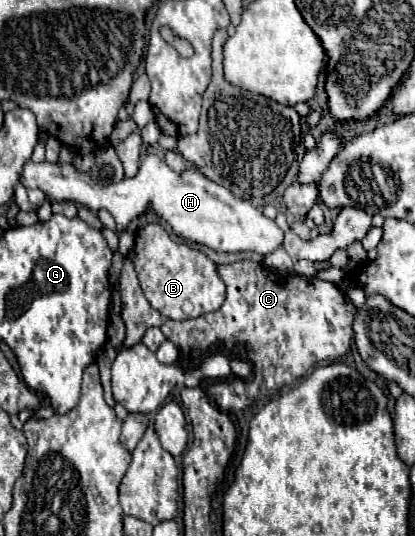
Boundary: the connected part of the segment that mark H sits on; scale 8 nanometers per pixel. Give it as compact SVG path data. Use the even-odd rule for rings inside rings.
M148 154L142 160L140 170L134 178L124 178L122 182L110 186L96 184L88 174L76 170L72 162L28 162L22 170L20 182L26 188L40 188L48 198L58 202L72 200L76 204L88 206L94 212L106 208L114 216L118 230L124 230L136 216L140 216L150 202L156 216L168 222L178 236L190 242L204 244L216 252L250 250L266 256L280 248L284 242L284 232L276 226L276 222L272 218L266 218L248 200L236 198L228 188L204 178L204 174L194 168L176 174L156 154Z

